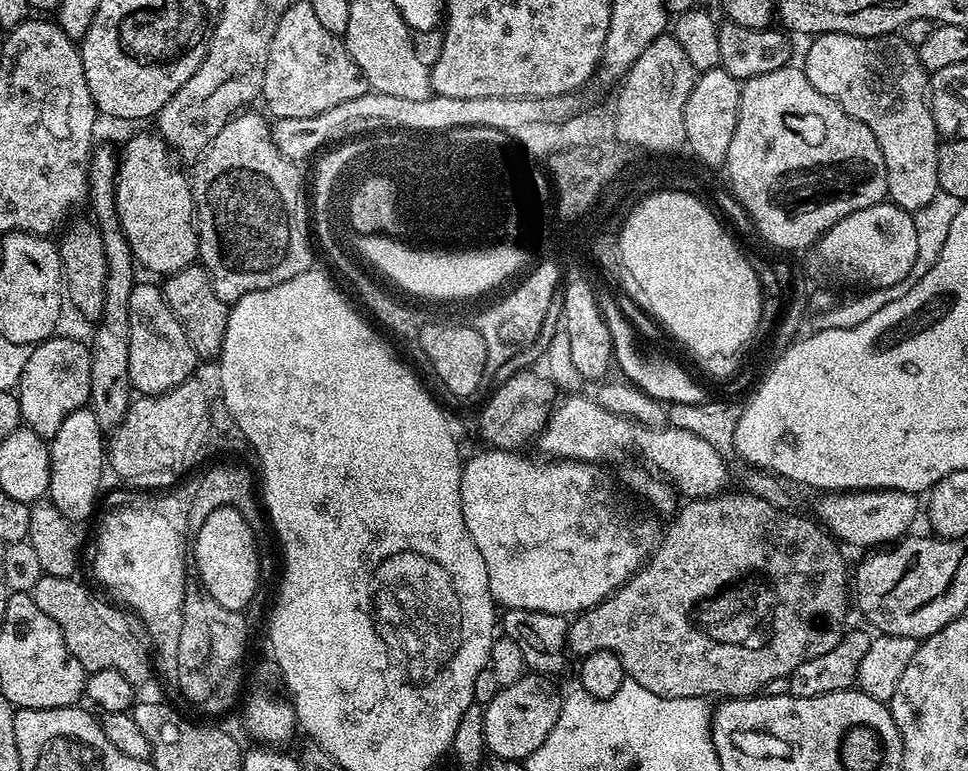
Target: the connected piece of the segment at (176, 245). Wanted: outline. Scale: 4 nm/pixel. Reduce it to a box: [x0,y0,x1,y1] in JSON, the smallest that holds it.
[116,132,200,278]

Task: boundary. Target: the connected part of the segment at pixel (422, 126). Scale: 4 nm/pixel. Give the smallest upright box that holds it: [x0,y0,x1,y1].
[270,90,582,162]

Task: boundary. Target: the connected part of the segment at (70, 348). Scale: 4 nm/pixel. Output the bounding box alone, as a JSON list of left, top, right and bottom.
[18,335,92,438]

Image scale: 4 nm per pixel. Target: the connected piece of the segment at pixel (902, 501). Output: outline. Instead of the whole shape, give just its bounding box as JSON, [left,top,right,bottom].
[815,488,922,550]

